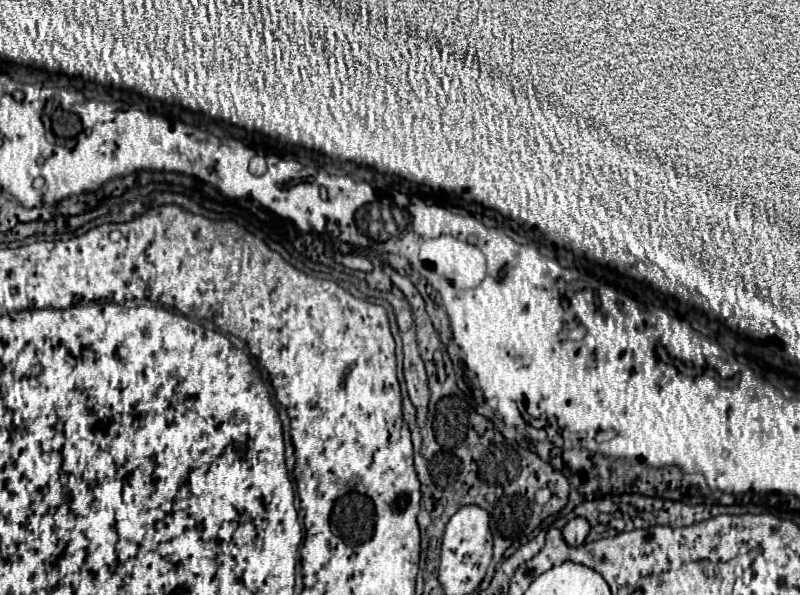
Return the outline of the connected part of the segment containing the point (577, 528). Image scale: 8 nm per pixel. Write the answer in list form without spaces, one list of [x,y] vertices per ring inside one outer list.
[[[575,517],[575,519],[571,519],[571,521],[563,527],[563,539],[565,539],[567,545],[579,547],[579,545],[585,543],[585,537],[587,537],[589,529],[591,529],[591,527],[589,527],[587,519]]]

